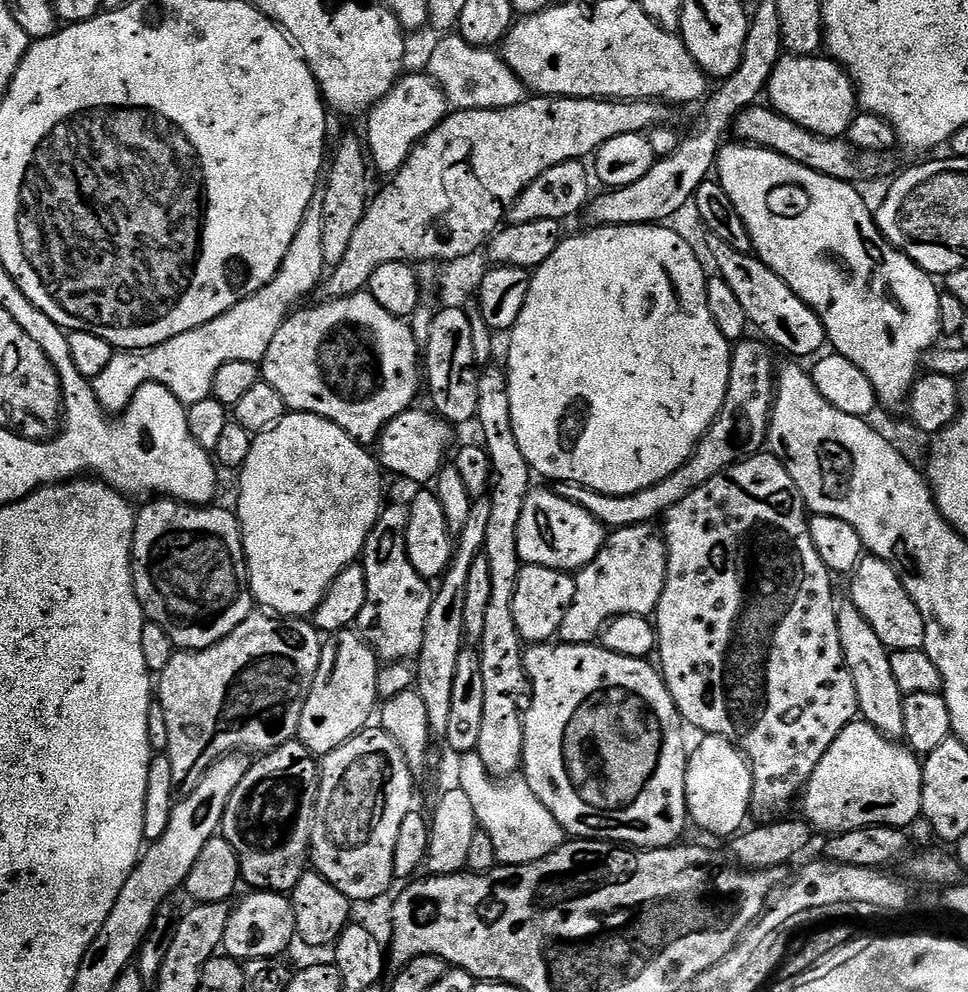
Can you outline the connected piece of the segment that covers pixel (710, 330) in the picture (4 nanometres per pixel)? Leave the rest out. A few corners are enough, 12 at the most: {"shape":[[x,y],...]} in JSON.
{"shape":[[672,226],[589,227],[510,329],[518,447],[607,496],[692,456],[733,345]]}

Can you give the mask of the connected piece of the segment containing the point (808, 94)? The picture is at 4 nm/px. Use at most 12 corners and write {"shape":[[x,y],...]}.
{"shape":[[824,54],[781,56],[766,100],[831,140],[858,111],[855,82]]}

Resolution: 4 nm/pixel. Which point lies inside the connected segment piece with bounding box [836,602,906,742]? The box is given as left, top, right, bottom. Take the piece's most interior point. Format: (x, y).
(868, 659)

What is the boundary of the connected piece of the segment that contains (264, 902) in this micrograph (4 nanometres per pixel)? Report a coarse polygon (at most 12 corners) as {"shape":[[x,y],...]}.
{"shape":[[253,891],[231,909],[223,951],[279,957],[296,936],[292,901]]}

